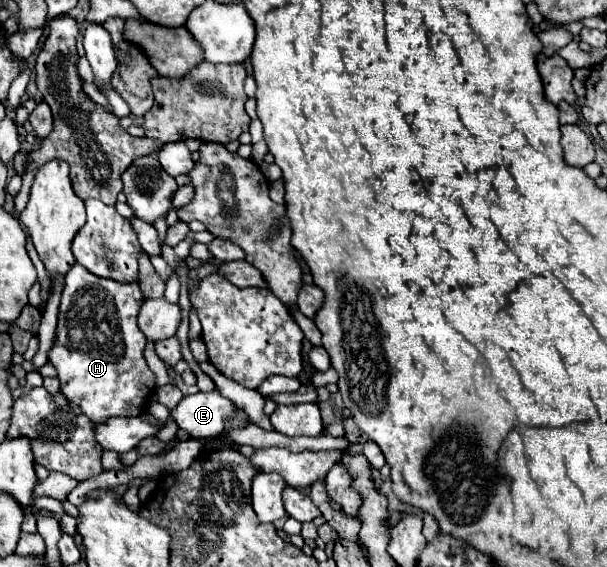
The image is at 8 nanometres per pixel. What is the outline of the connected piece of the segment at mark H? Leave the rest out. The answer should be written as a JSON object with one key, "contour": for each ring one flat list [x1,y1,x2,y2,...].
{"contour":[[79,263,65,275,55,343,47,357,59,373,59,391,93,423,117,415,141,415,145,401,157,389,155,375,143,357,147,341,137,327,137,313,143,301,145,297,137,283,99,279]]}

